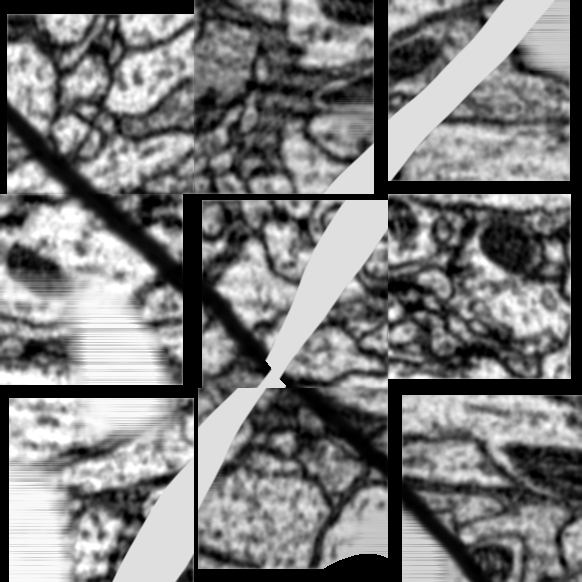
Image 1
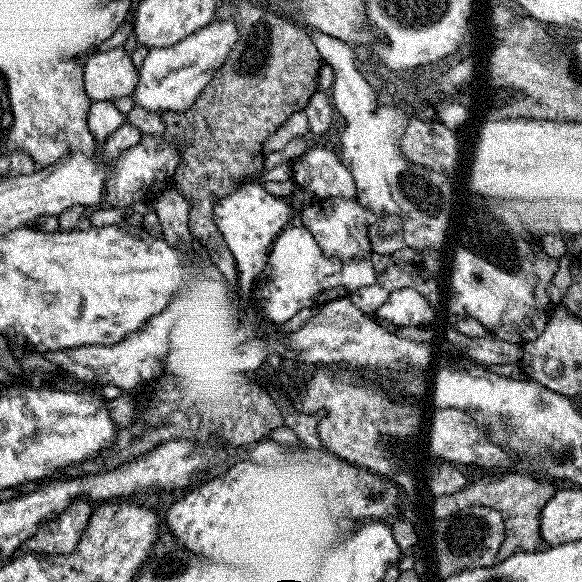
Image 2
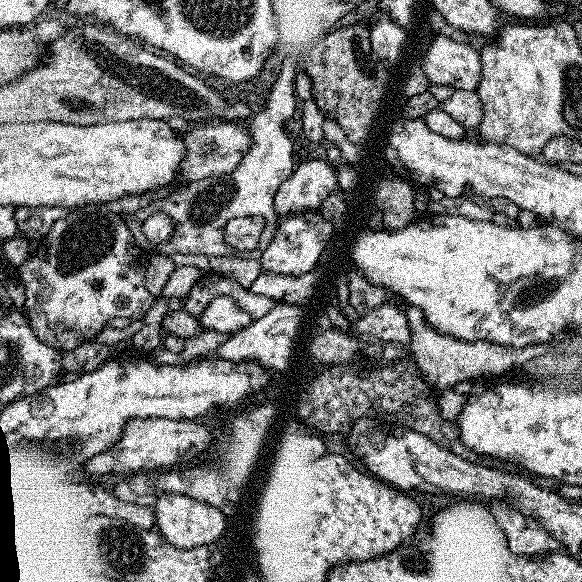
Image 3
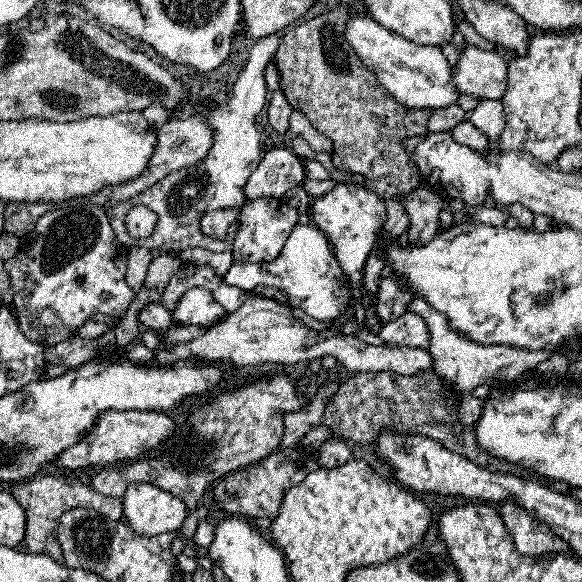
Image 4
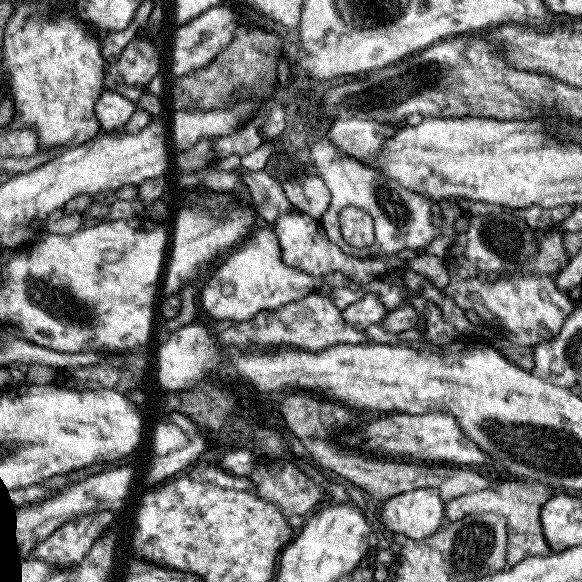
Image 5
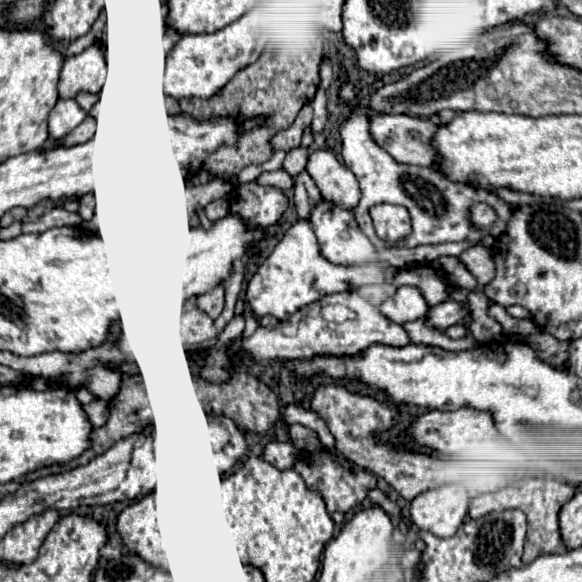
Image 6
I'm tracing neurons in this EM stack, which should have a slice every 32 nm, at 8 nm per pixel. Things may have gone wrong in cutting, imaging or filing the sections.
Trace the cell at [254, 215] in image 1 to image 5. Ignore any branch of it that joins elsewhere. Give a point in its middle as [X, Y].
[272, 204]

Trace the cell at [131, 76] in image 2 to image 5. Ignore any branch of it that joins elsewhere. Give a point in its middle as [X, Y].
[141, 63]

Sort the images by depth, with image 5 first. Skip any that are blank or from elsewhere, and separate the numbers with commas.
5, 1, 6, 3, 4, 2

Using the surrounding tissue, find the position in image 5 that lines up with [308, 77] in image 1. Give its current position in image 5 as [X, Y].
[326, 82]

